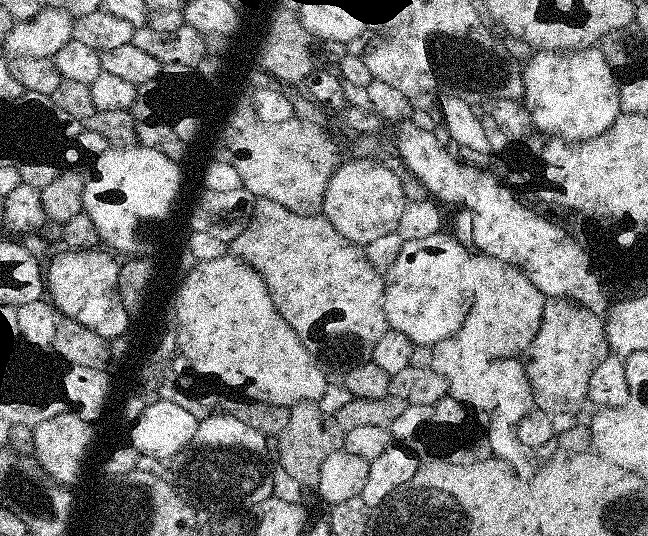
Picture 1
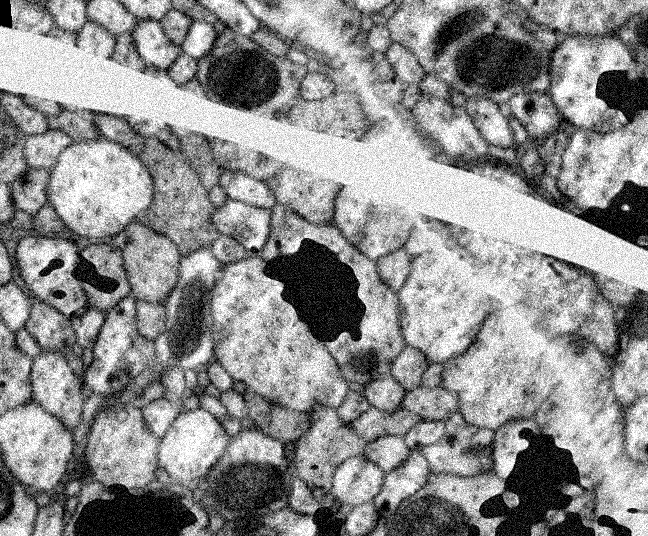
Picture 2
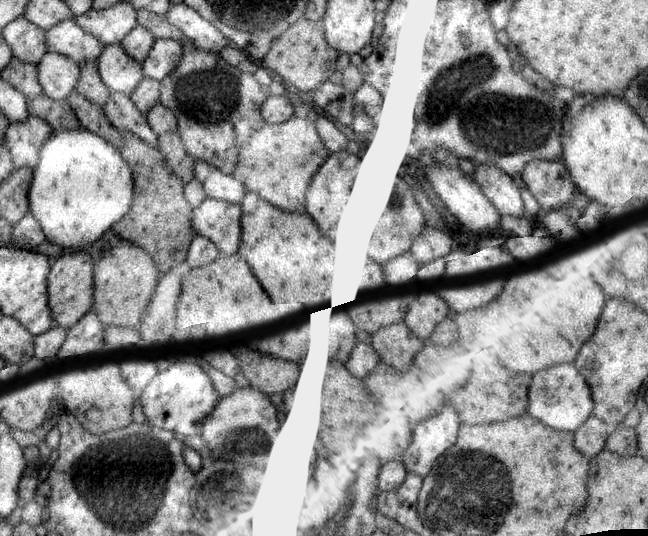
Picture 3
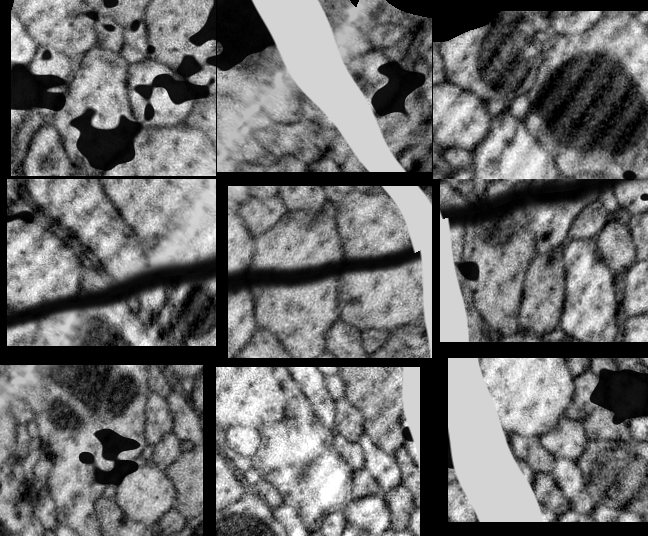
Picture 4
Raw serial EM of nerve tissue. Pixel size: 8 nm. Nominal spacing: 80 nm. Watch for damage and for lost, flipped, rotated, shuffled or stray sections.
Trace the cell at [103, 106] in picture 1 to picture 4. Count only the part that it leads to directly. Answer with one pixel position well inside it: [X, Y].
[460, 501]

